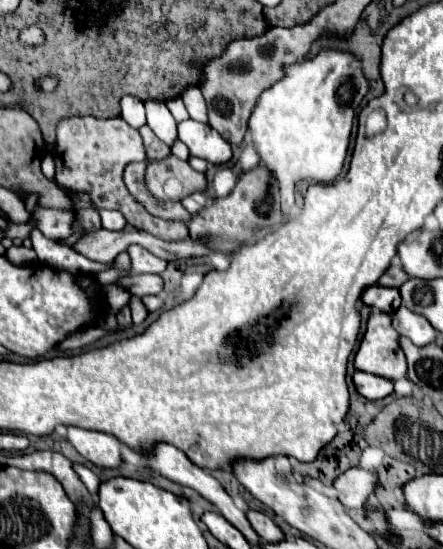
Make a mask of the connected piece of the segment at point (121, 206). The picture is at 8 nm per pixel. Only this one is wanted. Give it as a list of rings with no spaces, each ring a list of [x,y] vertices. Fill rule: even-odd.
[[[68,116],[60,120],[58,142],[56,142],[56,152],[60,158],[56,160],[56,182],[68,190],[88,192],[98,210],[102,208],[120,210],[132,226],[146,230],[158,238],[164,238],[164,240],[186,238],[188,228],[184,222],[188,222],[190,212],[180,202],[156,202],[156,198],[148,194],[148,188],[144,182],[144,170],[148,162],[170,156],[170,148],[164,142],[160,142],[160,138],[156,138],[156,134],[148,126],[142,126],[140,134],[136,128],[128,126],[124,120],[98,120],[92,116]],[[128,162],[136,162],[136,164],[128,164]],[[122,172],[124,172],[124,182],[122,182]]]

